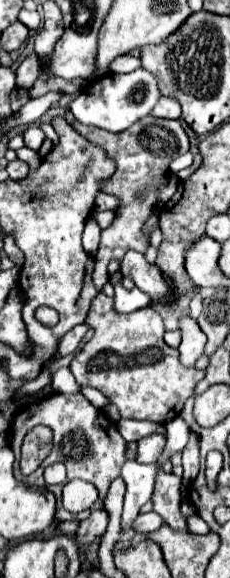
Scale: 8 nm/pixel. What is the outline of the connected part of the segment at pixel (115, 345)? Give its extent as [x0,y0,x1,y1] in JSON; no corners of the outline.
[69,293,203,423]

